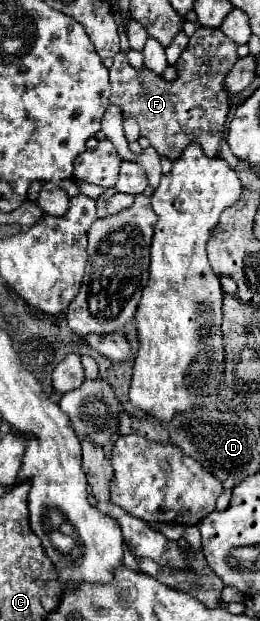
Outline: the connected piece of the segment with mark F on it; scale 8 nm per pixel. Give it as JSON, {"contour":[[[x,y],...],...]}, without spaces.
{"contour":[[[200,25],[176,63],[178,77],[174,81],[166,81],[150,69],[132,67],[126,53],[120,51],[110,69],[110,103],[122,109],[124,119],[134,119],[140,125],[140,135],[146,137],[160,155],[176,159],[188,143],[198,141],[202,149],[214,157],[220,149],[220,137],[230,109],[230,93],[224,81],[238,61],[236,51],[238,45],[220,29]]]}

